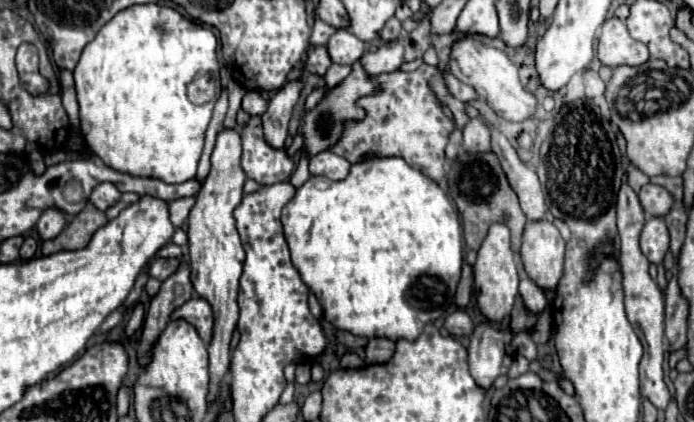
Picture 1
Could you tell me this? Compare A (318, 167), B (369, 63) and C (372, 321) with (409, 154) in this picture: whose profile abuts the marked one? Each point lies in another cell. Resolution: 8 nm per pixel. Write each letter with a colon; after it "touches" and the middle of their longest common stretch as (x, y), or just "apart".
A: touches (341, 156)
B: touches (383, 72)
C: touches (404, 161)

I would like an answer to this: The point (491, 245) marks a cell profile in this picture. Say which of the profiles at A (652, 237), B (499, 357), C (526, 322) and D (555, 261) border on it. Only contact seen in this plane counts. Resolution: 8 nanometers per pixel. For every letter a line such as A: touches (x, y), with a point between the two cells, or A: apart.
A: apart
B: touches (492, 322)
C: touches (513, 305)
D: touches (518, 263)

